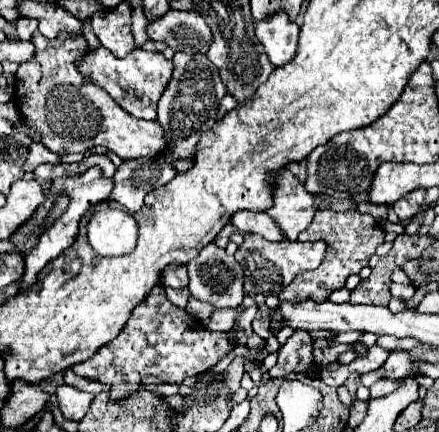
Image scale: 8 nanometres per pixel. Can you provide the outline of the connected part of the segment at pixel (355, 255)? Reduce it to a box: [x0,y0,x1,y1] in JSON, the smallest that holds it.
[280,209,384,301]

